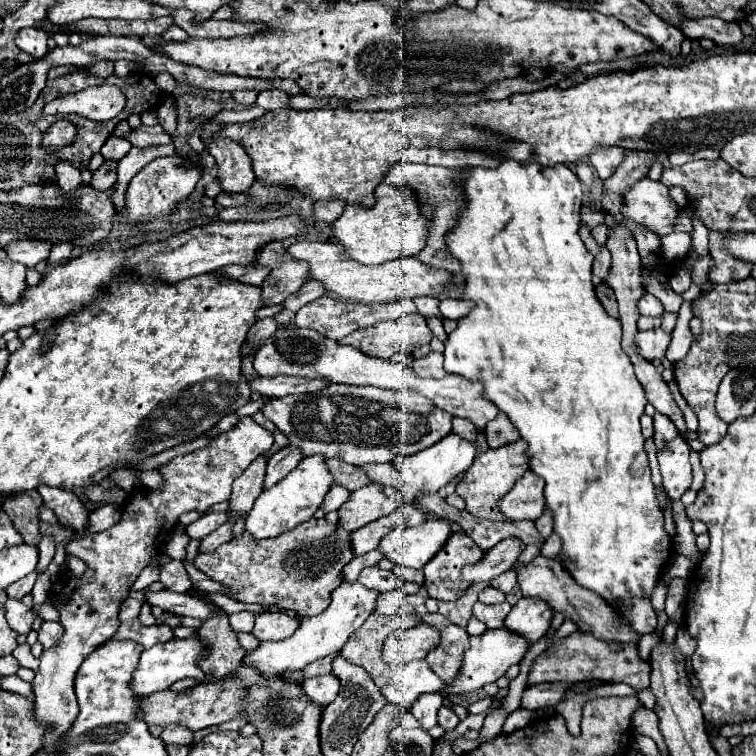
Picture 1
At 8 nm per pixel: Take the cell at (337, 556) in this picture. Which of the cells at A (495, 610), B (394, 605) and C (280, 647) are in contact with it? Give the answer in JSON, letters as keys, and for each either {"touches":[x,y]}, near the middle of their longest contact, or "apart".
{"A":"apart","B":"apart","C":{"touches":[327,606]}}

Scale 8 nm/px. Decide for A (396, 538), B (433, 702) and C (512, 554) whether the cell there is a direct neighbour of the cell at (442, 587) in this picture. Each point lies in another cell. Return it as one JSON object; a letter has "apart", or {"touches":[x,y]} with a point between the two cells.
{"A":{"touches":[439,551]},"B":"apart","C":{"touches":[468,565]}}

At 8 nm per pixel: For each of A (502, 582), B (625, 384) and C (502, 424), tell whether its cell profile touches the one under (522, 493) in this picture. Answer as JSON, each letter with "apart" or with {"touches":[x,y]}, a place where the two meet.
{"A":"apart","B":{"touches":[544,484]},"C":"apart"}

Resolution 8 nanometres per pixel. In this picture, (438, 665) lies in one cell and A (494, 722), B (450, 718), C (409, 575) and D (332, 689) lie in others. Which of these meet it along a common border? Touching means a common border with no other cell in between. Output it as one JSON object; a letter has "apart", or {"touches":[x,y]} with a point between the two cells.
{"A":"apart","B":"apart","C":"apart","D":"apart"}

